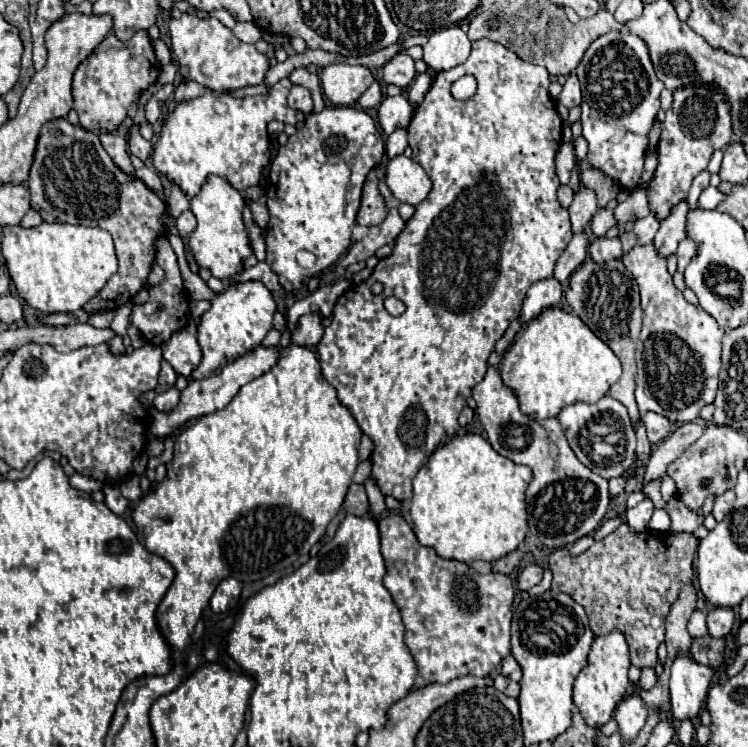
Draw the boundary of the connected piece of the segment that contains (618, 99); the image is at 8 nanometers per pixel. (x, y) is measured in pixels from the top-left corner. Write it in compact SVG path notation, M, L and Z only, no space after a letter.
M609 32L599 36L577 66L583 90L581 124L589 142L587 160L593 168L609 174L621 188L633 188L643 170L643 154L649 142L663 82L655 76L647 44L631 32Z

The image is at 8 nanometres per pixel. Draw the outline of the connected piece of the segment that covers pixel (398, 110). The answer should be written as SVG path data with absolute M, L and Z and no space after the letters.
M405 94L385 96L385 100L379 106L379 124L385 136L395 132L397 128L407 128L411 116L413 116L413 106L409 104Z

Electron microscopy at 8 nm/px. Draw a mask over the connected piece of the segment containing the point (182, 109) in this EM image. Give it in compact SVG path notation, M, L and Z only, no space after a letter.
M283 78L271 86L269 94L263 96L233 98L229 94L207 90L203 96L179 102L159 132L159 140L153 150L153 166L169 182L177 184L187 200L199 192L201 184L211 172L227 178L239 192L245 192L259 182L265 166L269 166L271 160L267 124L271 120L297 124L305 118L303 112L287 106L291 86L293 84L289 78Z

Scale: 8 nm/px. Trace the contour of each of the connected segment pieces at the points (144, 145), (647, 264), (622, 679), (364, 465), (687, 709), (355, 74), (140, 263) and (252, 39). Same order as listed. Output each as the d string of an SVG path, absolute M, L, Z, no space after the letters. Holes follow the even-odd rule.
M133 126L131 130L129 130L129 152L131 154L135 154L137 158L141 158L143 162L149 158L149 154L151 154L151 142L147 142L141 134L139 134L139 128L137 126Z
M653 244L635 246L623 258L625 268L633 274L641 290L641 310L643 310L643 330L637 342L637 406L639 412L655 412L665 416L669 422L693 422L705 404L715 400L717 392L717 374L721 368L721 338L725 330L717 320L707 314L703 308L689 304L683 294L673 286L671 274L667 272L667 260L659 256Z
M609 632L607 636L597 636L593 640L591 652L589 652L589 664L579 672L579 676L575 678L575 686L573 686L573 702L589 726L597 728L609 722L615 706L627 694L629 666L631 666L629 648L621 632Z
M367 459L358 465L353 481L357 484L364 484L365 480L370 476L370 472L371 461Z
M685 652L675 656L669 678L673 718L685 720L699 716L715 672L717 670L691 660L691 656Z
M329 64L319 78L323 94L335 106L353 106L375 80L369 68L351 64Z
M65 118L45 124L27 188L31 192L31 206L45 222L103 228L115 240L119 270L111 276L105 288L83 306L83 310L87 314L97 314L103 310L113 312L119 306L131 302L147 284L147 276L157 254L157 240L169 234L169 230L175 226L167 204L143 180L121 172L113 164L111 156L103 150L97 134L85 130L79 124L73 126ZM55 130L61 132L61 136L55 136ZM163 216L167 216L167 222L163 222Z
M239 22L235 28L233 28L235 36L243 42L249 42L249 44L255 44L257 40L263 38L261 30L255 26L255 22Z

